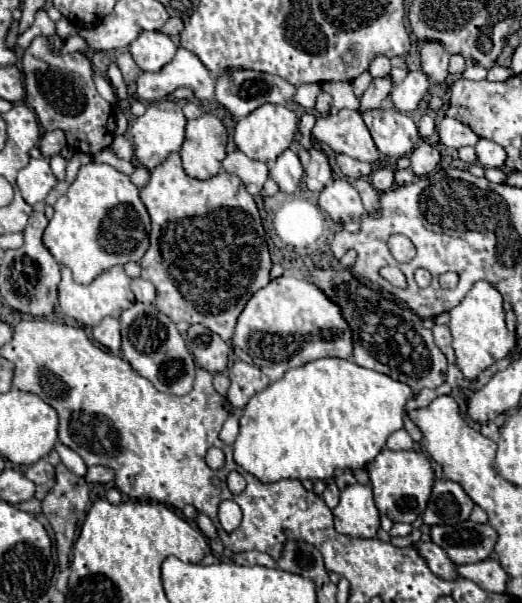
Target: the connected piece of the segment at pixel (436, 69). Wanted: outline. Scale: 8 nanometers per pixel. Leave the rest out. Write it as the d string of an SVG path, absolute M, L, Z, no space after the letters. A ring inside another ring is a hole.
M423 41L423 45L421 45L421 67L431 79L435 79L437 83L445 83L445 79L449 75L447 63L449 63L449 53L445 51L445 47L441 47L441 43Z

